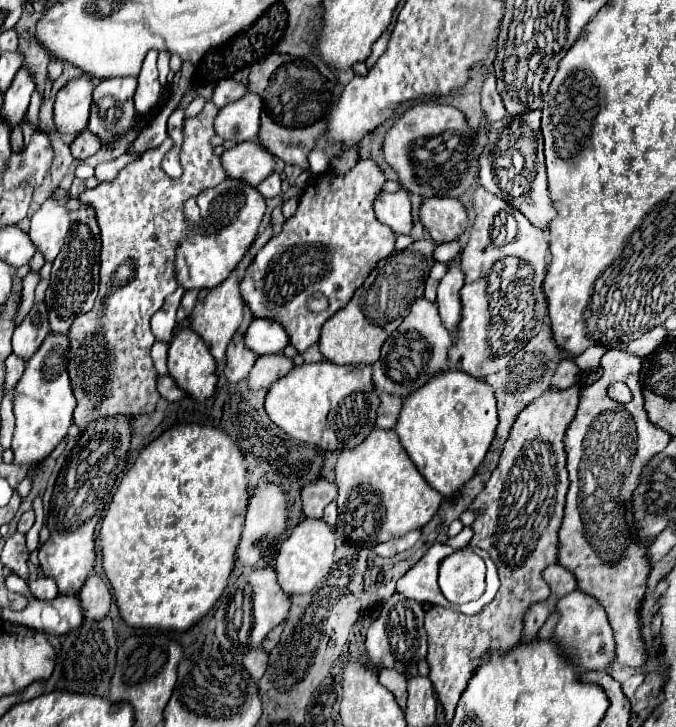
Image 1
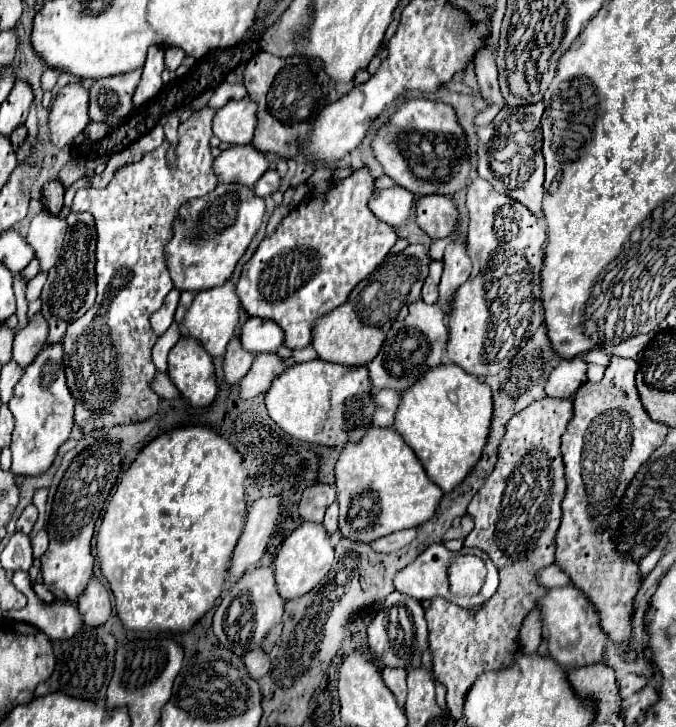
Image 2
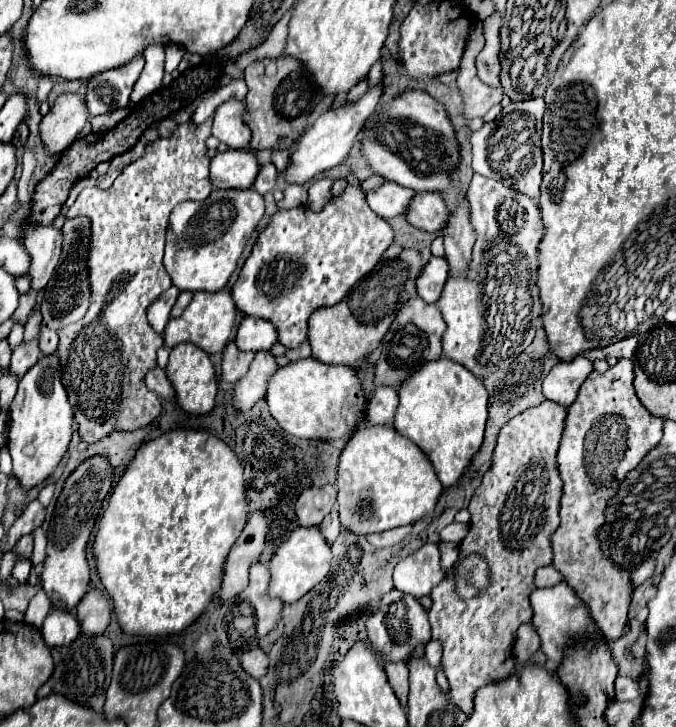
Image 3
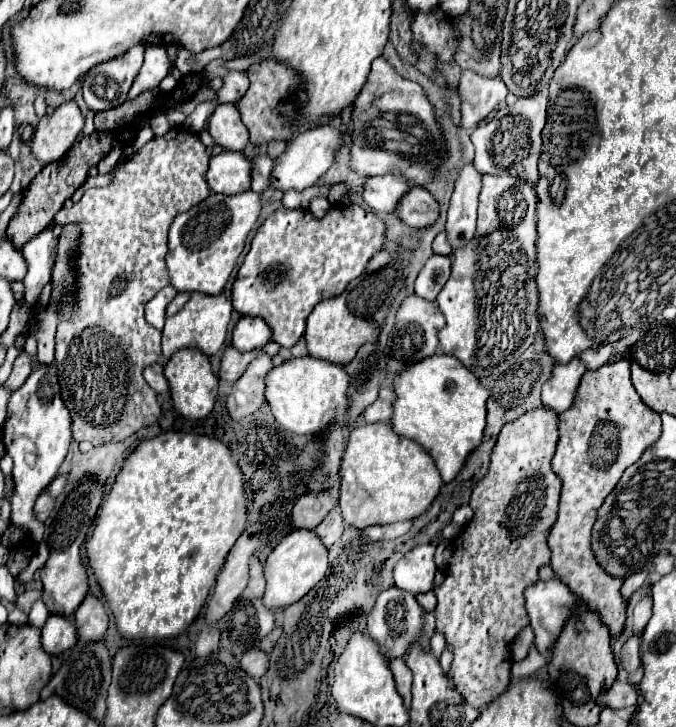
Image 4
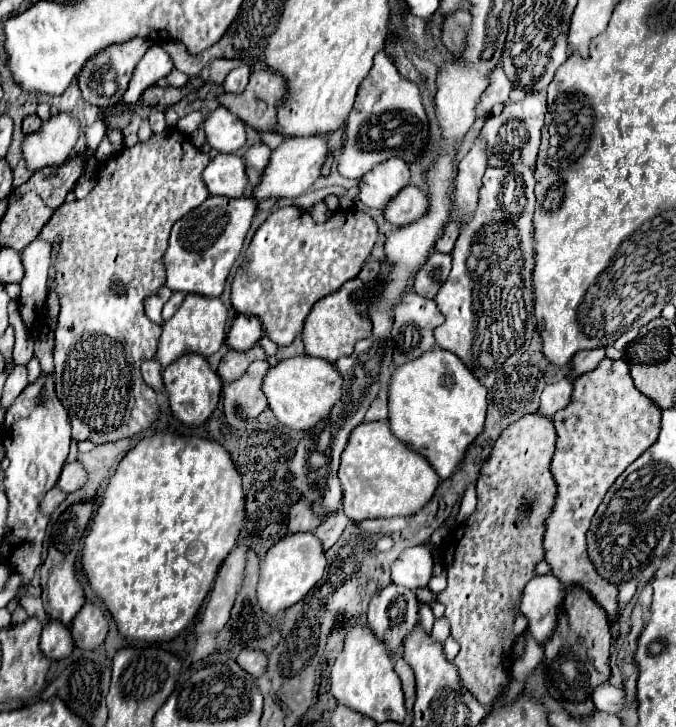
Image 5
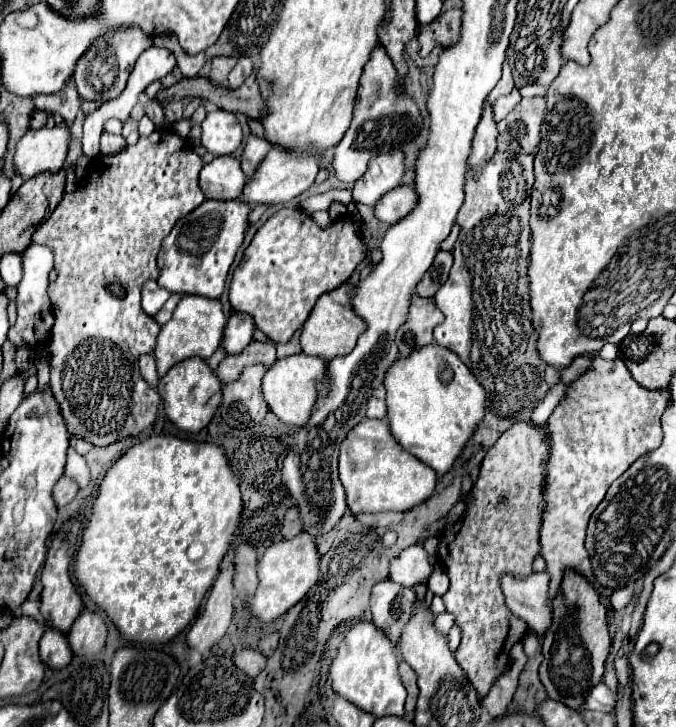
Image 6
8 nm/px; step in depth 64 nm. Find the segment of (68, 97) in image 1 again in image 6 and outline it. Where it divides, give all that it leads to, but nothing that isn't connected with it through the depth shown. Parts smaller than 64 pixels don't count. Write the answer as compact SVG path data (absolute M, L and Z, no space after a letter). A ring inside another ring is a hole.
M66 122L52 128L28 130L16 146L16 172L24 178L32 178L40 172L58 172L66 160L70 142L72 132Z

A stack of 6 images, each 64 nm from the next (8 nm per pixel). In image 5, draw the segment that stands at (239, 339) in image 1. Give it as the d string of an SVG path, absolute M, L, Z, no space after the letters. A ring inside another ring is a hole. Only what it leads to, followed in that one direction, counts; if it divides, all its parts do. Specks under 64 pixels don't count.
M256 344L254 348L250 348L248 352L236 352L236 350L228 350L228 354L222 358L220 366L218 366L218 376L224 382L234 382L238 380L244 370L254 362L254 360L268 360L270 366L278 364L275 356L266 356L264 350Z

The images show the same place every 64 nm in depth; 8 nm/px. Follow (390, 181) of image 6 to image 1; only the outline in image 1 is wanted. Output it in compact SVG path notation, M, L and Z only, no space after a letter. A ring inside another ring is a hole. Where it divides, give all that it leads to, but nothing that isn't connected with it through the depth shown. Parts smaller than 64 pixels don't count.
M398 190L394 194L382 192L374 202L376 218L386 224L394 234L410 234L412 230L412 214L410 214L410 198L406 190Z

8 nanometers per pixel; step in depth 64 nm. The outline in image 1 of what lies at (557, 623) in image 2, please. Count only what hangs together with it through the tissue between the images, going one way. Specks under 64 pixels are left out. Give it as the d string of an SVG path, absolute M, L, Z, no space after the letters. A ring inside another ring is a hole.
M574 590L558 602L556 610L560 612L560 622L554 630L554 634L556 634L562 650L584 672L590 672L590 670L608 672L608 668L616 660L616 642L614 642L613 630L608 622L606 612L600 606L600 602L596 602L596 598L580 592L580 590Z

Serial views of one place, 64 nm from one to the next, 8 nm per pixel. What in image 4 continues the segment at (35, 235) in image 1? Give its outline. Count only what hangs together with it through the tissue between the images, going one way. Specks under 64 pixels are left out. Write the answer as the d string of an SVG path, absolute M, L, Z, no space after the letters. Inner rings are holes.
M50 228L42 230L40 234L36 234L32 240L28 240L22 246L22 254L28 262L28 274L22 280L26 286L24 300L30 306L36 304L42 288L50 282L56 246L58 246L58 238L54 236L54 232Z

